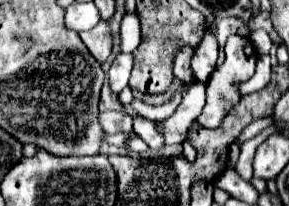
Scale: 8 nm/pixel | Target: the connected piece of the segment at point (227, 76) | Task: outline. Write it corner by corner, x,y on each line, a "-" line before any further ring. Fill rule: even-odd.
230,36
226,42
226,60
224,64
210,76
208,86
206,86
206,106
202,110
202,114
198,116
198,122
206,128
216,128
222,122
224,116
230,108
237,104
240,100
240,94
236,90
236,86
244,80
250,80
254,76
254,68
256,68
256,48
254,44
250,44
248,38
242,36

